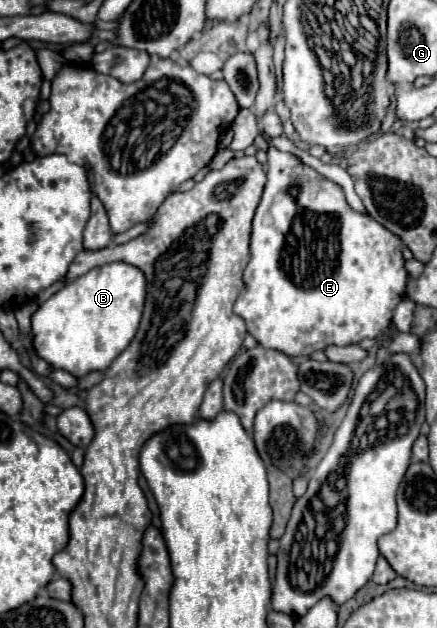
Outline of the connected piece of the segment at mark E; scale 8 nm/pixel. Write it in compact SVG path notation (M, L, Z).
M266 137L268 141L268 163L266 163L266 171L268 171L268 183L264 187L260 205L256 209L254 221L252 221L252 235L250 235L250 261L244 269L244 289L240 291L236 303L234 303L234 313L238 317L242 317L246 321L246 329L248 333L266 349L274 349L274 351L282 351L288 357L310 357L314 351L324 351L326 345L352 345L352 343L360 343L366 337L378 337L380 333L384 333L384 329L390 327L392 323L392 311L396 309L396 305L404 299L406 293L406 281L408 281L408 271L406 271L406 261L402 257L402 239L394 237L394 233L390 233L390 229L386 229L382 223L374 221L374 217L370 217L370 213L358 213L354 211L348 201L346 195L342 191L342 187L330 179L326 179L324 175L320 175L314 167L302 163L296 155L292 153L284 153L278 151L274 145L270 145L270 137Z

